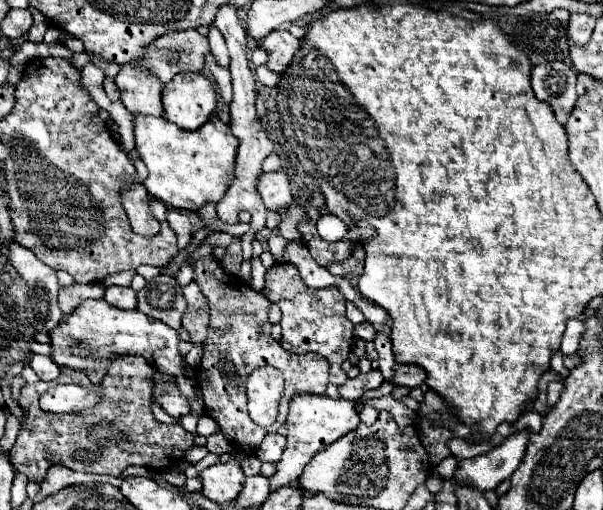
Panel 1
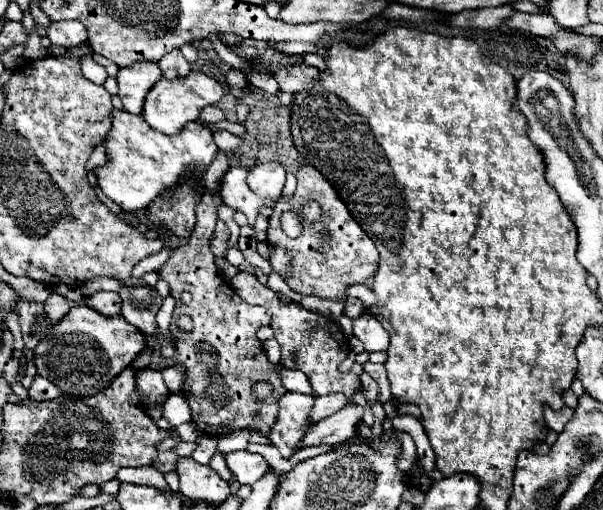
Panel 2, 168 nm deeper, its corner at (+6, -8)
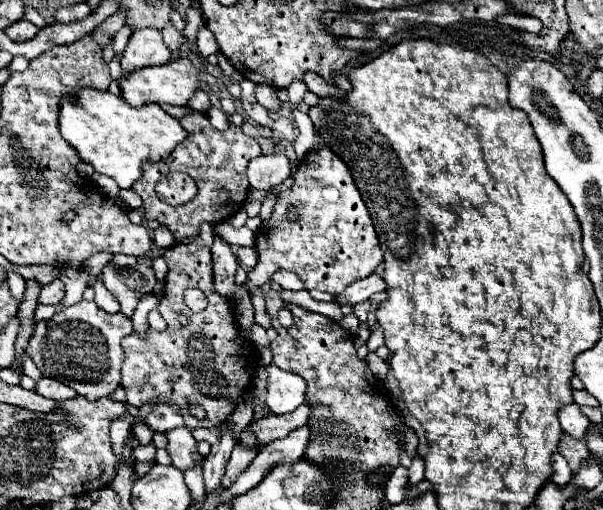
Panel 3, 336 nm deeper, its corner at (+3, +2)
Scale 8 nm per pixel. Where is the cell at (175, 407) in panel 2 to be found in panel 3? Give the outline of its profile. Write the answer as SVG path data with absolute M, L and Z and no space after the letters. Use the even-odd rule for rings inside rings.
M159 404L153 408L153 412L145 418L145 422L155 430L155 432L167 432L171 428L183 426L183 414L177 404Z

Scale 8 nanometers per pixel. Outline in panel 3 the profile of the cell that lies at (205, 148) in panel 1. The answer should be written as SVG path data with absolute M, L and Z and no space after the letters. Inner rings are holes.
M83 90L75 96L77 104L63 102L59 112L61 136L77 148L81 160L91 164L99 174L111 176L119 188L131 188L143 176L145 162L163 162L189 136L181 122L157 104L131 108L123 98L95 90Z

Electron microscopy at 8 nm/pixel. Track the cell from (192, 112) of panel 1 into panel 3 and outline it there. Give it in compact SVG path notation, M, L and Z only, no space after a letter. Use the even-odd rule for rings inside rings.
M173 58L161 66L147 66L139 72L131 72L131 76L123 76L121 82L123 100L135 108L145 104L173 104L173 106L187 106L195 90L199 88L199 72L189 58Z

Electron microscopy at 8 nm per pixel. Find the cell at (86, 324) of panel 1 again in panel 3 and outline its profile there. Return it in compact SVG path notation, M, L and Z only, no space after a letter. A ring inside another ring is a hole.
M97 276L93 290L97 304L81 300L55 314L51 320L39 322L27 348L31 360L45 376L65 378L69 386L87 400L97 400L117 390L121 380L121 364L125 360L121 340L133 334L131 320L119 312L119 302L105 288L101 276Z

